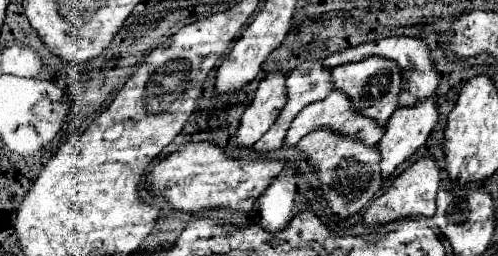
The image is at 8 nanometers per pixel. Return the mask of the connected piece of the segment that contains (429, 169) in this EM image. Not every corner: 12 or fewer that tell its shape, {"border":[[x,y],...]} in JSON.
{"border":[[421,157],[363,213],[365,225],[433,215],[441,169]]}

